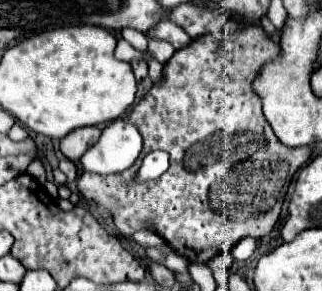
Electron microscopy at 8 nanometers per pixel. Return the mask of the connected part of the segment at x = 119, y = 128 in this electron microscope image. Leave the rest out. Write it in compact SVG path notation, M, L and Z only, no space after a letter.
M125 117L109 123L99 141L81 157L81 165L91 173L121 173L129 169L141 153L141 133Z

